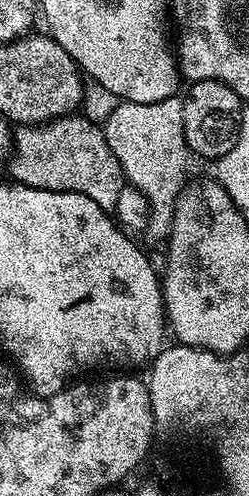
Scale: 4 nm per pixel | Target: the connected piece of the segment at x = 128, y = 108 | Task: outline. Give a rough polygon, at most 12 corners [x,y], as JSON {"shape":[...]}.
{"shape":[[183,99],[121,101],[103,123],[165,239],[186,178]]}

